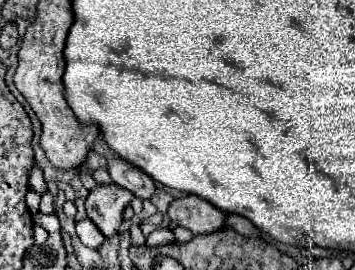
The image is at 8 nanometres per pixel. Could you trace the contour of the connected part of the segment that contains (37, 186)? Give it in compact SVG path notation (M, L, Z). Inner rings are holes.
M34 165L32 173L30 173L30 187L36 191L36 193L44 193L46 191L46 183L42 179L42 171L38 169L38 165Z

